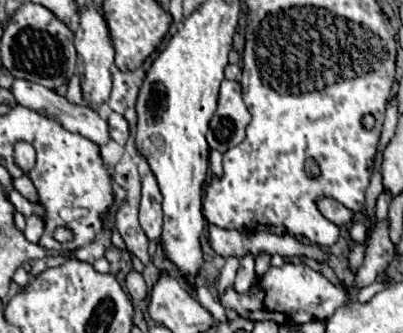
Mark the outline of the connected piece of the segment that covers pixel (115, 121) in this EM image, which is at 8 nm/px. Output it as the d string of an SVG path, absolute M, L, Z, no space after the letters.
M111 112L109 116L109 128L111 128L111 138L119 144L125 144L129 140L129 122L117 114L117 112Z

